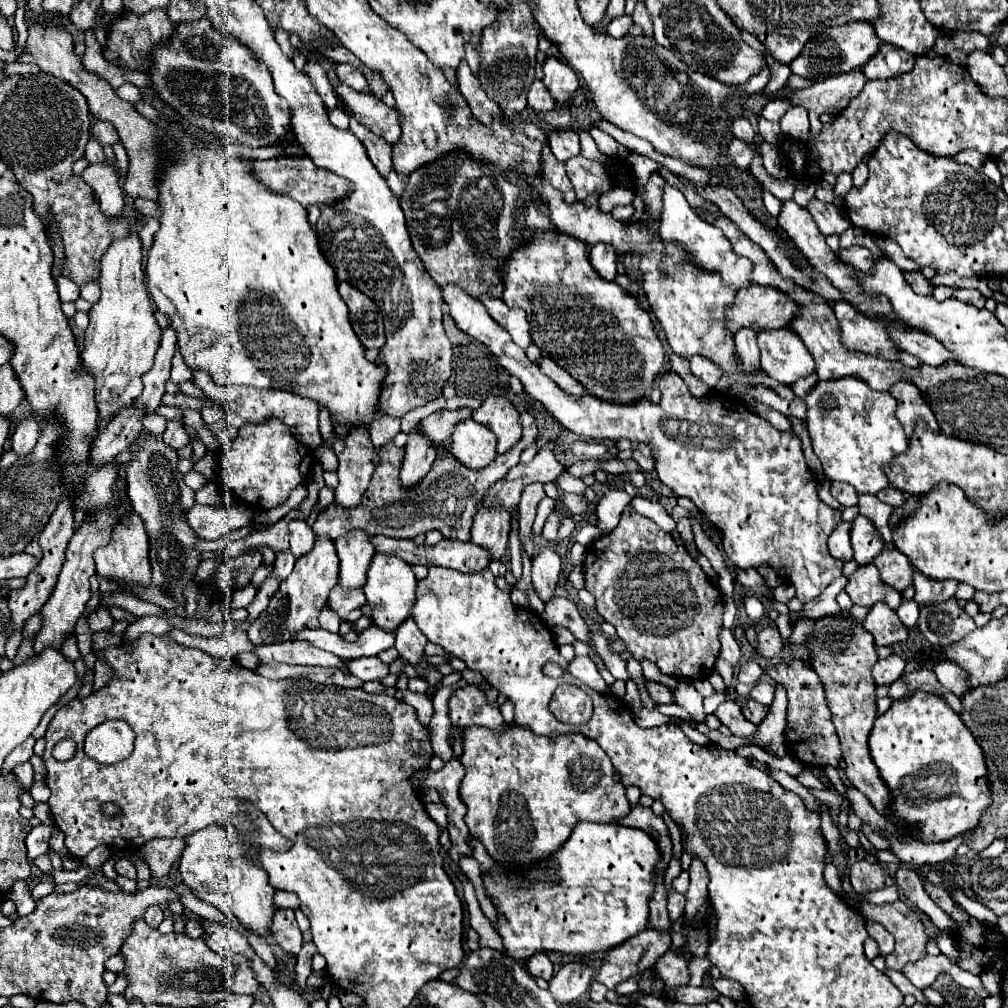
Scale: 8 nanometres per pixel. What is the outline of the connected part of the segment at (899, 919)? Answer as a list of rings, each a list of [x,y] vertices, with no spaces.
[[[862,903],[860,911],[866,919],[882,923],[896,937],[896,949],[886,957],[886,967],[900,971],[904,963],[918,961],[922,955],[926,955],[926,943],[930,941],[930,935],[924,931],[920,913],[914,911],[908,903]]]

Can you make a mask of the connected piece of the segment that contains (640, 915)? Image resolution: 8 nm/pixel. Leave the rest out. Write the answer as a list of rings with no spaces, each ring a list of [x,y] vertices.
[[[580,823],[576,825],[576,829],[572,829],[572,837],[556,851],[552,853],[552,857],[548,857],[548,861],[540,861],[540,865],[528,865],[524,867],[524,879],[518,879],[518,873],[512,865],[496,865],[496,861],[492,863],[492,867],[488,871],[482,871],[482,881],[484,881],[484,891],[486,891],[486,897],[494,903],[496,907],[496,917],[498,917],[498,923],[496,923],[496,931],[498,935],[502,937],[502,943],[504,943],[504,953],[514,959],[516,963],[524,965],[534,953],[570,953],[570,955],[588,955],[588,953],[606,953],[608,949],[624,943],[626,939],[634,937],[636,933],[644,931],[646,929],[646,923],[648,923],[648,899],[652,897],[654,893],[654,881],[652,881],[652,873],[654,873],[654,867],[660,859],[660,853],[658,853],[658,847],[656,843],[652,841],[652,837],[640,829],[628,829],[628,827],[622,827],[618,823]]]

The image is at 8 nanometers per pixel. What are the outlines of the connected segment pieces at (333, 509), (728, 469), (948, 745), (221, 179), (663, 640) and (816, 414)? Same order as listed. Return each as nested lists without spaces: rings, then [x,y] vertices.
[[[522,411],[520,421],[524,425],[524,437],[522,441],[512,447],[508,453],[498,455],[492,465],[486,465],[484,469],[468,469],[460,465],[452,455],[444,453],[436,457],[430,473],[418,481],[412,487],[404,487],[400,483],[400,465],[404,461],[404,449],[396,447],[392,441],[382,445],[378,449],[378,465],[372,473],[370,485],[364,493],[364,501],[356,509],[340,509],[340,505],[332,503],[328,505],[318,519],[314,521],[312,529],[316,535],[328,535],[330,539],[336,539],[350,529],[364,529],[370,535],[386,535],[394,539],[414,539],[420,533],[428,531],[440,531],[444,539],[454,539],[454,541],[470,541],[470,529],[472,529],[472,519],[478,511],[480,501],[484,499],[488,487],[502,479],[510,467],[518,465],[522,449],[532,445],[538,435],[538,427],[534,423],[534,417],[528,411]]]
[[[454,285],[442,287],[442,299],[448,305],[456,327],[468,333],[470,337],[474,337],[476,341],[484,343],[490,349],[490,353],[498,359],[498,363],[510,375],[518,377],[524,385],[524,391],[536,401],[540,401],[558,419],[562,427],[574,431],[576,435],[590,437],[596,441],[598,439],[646,441],[656,461],[658,479],[666,487],[670,487],[676,495],[688,497],[698,507],[698,511],[718,529],[718,533],[722,535],[722,549],[736,567],[746,569],[746,567],[770,565],[772,569],[776,569],[780,579],[786,579],[796,587],[796,597],[802,603],[820,597],[820,593],[832,583],[832,579],[842,575],[844,563],[832,559],[832,555],[826,549],[826,541],[834,531],[834,527],[842,521],[840,519],[842,513],[820,501],[816,493],[816,481],[804,459],[802,443],[794,431],[778,431],[766,419],[752,413],[748,405],[730,397],[696,399],[690,395],[688,387],[674,371],[666,373],[660,379],[662,399],[658,405],[650,403],[646,397],[630,405],[608,403],[590,395],[572,397],[564,393],[550,377],[546,377],[540,371],[540,367],[532,363],[520,347],[514,345],[514,341],[508,337],[508,331],[496,325],[496,321],[492,321],[492,317],[486,313],[480,301],[472,299],[468,293],[464,293],[464,289]]]
[[[916,691],[912,697],[904,701],[894,701],[892,707],[874,721],[868,745],[872,761],[890,789],[892,797],[890,809],[892,815],[896,817],[894,827],[900,833],[896,835],[898,839],[906,835],[910,839],[918,839],[924,843],[948,841],[960,833],[966,833],[968,829],[974,829],[974,825],[978,825],[980,821],[980,813],[992,801],[990,787],[986,781],[988,771],[984,765],[984,753],[980,745],[976,743],[968,727],[962,723],[960,715],[954,713],[944,699],[932,693]]]
[[[160,117],[156,121],[156,127],[162,131],[164,137],[164,173],[160,179],[160,229],[154,235],[154,243],[148,251],[148,261],[146,261],[146,277],[148,277],[148,291],[158,307],[168,321],[170,327],[176,331],[178,337],[178,347],[180,353],[184,355],[186,365],[192,371],[206,371],[214,383],[218,385],[250,385],[250,387],[280,387],[286,391],[292,391],[300,397],[314,399],[318,405],[326,405],[330,409],[332,419],[338,419],[346,425],[368,425],[376,415],[376,401],[380,395],[380,385],[384,379],[384,369],[378,367],[376,363],[368,361],[364,357],[364,349],[358,341],[358,337],[352,331],[352,325],[348,321],[348,307],[344,305],[340,293],[338,293],[338,281],[334,275],[334,269],[328,265],[324,259],[320,247],[318,247],[318,237],[316,231],[308,223],[306,209],[286,197],[270,191],[266,185],[262,185],[254,175],[252,175],[252,163],[248,157],[242,157],[238,153],[230,153],[230,147],[224,143],[210,143],[204,139],[196,141],[196,147],[192,151],[186,151],[182,143],[168,133],[168,117]]]
[[[628,505],[618,527],[588,547],[584,573],[586,589],[594,595],[598,613],[616,627],[618,637],[628,645],[632,657],[644,657],[656,663],[666,675],[680,675],[686,679],[708,679],[712,675],[712,667],[720,653],[718,633],[724,613],[722,595],[670,533],[662,531],[654,521],[638,515],[632,505]]]
[[[856,377],[836,381],[820,381],[804,397],[808,405],[808,431],[814,453],[822,463],[822,471],[830,481],[844,481],[856,487],[858,493],[876,495],[888,487],[882,471],[898,453],[908,449],[908,439],[896,419],[896,401],[888,393],[872,391]]]

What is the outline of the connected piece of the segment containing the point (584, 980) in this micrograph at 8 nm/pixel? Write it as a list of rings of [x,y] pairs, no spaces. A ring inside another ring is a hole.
[[[570,961],[560,967],[560,971],[550,981],[550,993],[558,1003],[570,1003],[580,999],[588,991],[592,981],[592,967],[582,961]]]

